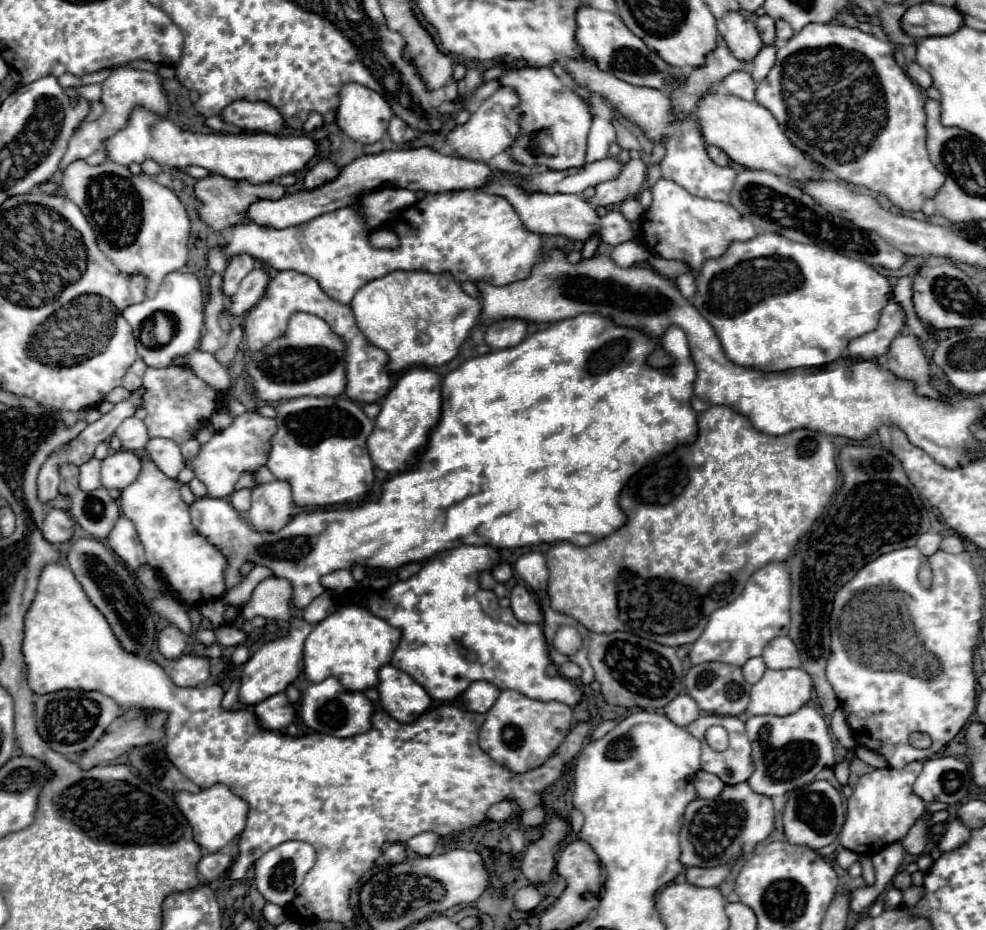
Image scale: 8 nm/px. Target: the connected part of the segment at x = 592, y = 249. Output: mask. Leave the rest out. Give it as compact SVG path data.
M592 233L592 235L584 241L584 247L582 247L582 257L584 257L584 259L590 259L590 257L596 253L598 243L600 243L600 235L598 235L598 233Z

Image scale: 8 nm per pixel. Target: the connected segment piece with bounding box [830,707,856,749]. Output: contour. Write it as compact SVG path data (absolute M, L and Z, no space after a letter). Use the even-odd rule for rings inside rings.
M838 707L830 719L830 729L834 733L834 737L838 739L838 743L844 747L844 749L854 749L856 747L856 739L850 731L850 725L846 723L846 715L844 711Z

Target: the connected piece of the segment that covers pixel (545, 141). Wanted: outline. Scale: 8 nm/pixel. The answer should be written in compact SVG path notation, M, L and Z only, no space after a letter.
M550 67L506 71L502 85L512 85L520 95L524 119L510 157L522 165L546 165L548 169L570 169L584 163L586 137L590 131L590 107L578 97L572 85L562 81Z

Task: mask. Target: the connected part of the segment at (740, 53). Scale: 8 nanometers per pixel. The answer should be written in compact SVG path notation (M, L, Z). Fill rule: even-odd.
M728 11L722 17L724 23L724 41L728 49L742 61L752 61L762 49L762 39L752 21L748 21L742 13Z

